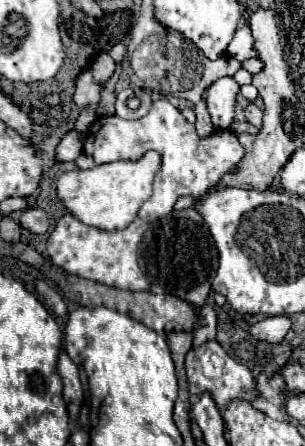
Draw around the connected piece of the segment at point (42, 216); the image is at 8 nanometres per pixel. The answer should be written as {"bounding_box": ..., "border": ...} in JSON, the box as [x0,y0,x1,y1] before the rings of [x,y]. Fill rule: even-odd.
{"bounding_box":[20,208,48,234],"border":[[[28,208],[20,212],[20,224],[34,234],[42,234],[48,230],[48,214],[42,208]]]}

